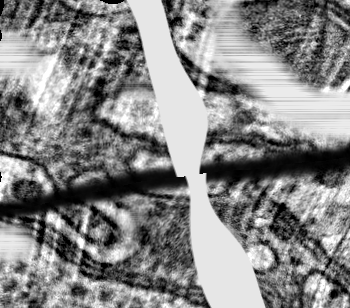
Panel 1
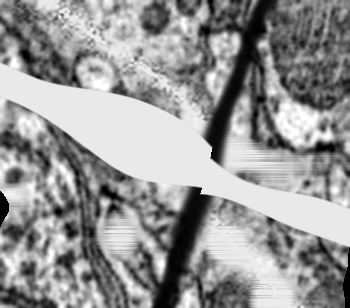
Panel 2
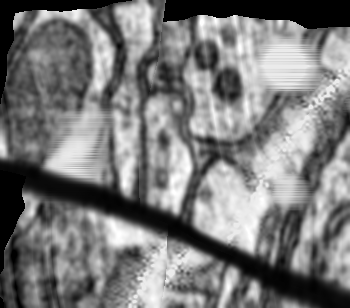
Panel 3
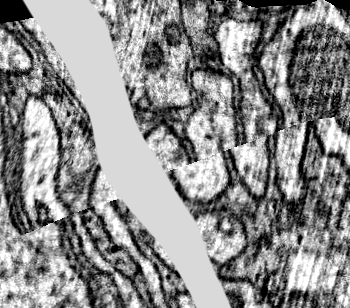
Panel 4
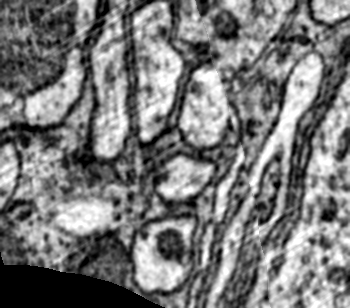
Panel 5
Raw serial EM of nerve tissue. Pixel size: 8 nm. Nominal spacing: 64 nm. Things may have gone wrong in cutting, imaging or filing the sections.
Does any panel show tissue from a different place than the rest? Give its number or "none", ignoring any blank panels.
none

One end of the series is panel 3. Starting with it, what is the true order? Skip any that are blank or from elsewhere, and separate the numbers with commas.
3, 4, 5, 2, 1

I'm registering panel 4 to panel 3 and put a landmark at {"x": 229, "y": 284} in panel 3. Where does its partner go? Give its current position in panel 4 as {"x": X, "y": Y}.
{"x": 155, "y": 289}

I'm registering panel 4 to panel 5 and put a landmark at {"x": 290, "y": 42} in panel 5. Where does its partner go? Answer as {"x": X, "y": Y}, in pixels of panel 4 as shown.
{"x": 55, "y": 92}

